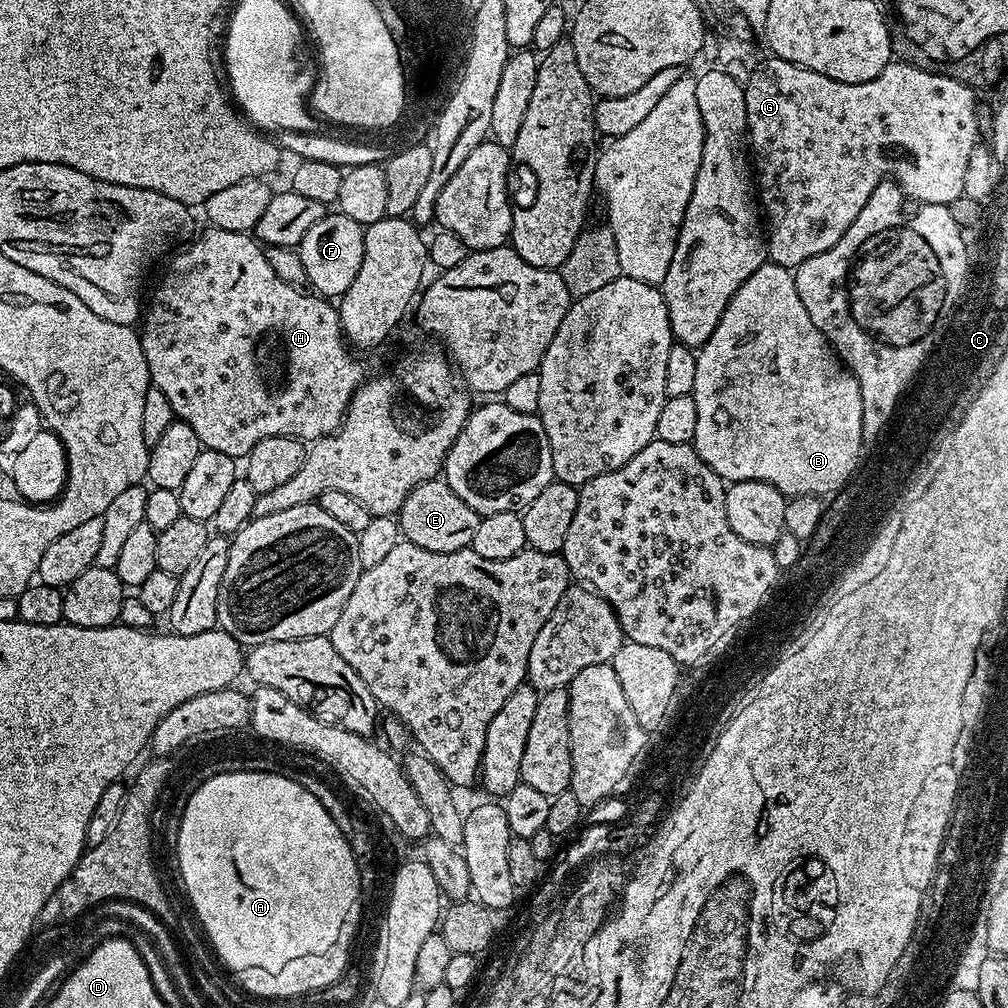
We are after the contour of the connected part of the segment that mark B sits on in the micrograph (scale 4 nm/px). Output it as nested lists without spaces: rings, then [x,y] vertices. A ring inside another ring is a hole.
[[[766,262],[730,298],[718,326],[714,326],[714,334],[696,353],[698,371],[694,378],[694,406],[698,406],[698,426],[694,429],[692,444],[696,453],[718,474],[725,482],[737,480],[758,480],[773,484],[785,497],[794,496],[818,496],[823,497],[824,492],[836,494],[857,473],[862,464],[860,447],[866,443],[866,437],[862,430],[862,390],[849,368],[844,367],[843,360],[836,354],[836,349],[829,344],[828,340],[820,333],[818,326],[810,322],[810,314],[806,314],[806,306],[802,306],[802,298],[798,298],[798,286],[796,277],[789,269],[781,264]]]

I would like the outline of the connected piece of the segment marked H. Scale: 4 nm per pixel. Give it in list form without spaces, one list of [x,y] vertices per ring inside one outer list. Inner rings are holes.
[[[209,227],[207,231],[200,237],[197,235],[187,245],[188,252],[177,251],[171,257],[173,260],[172,265],[168,268],[168,273],[161,278],[160,285],[157,286],[156,293],[152,296],[152,301],[149,304],[147,301],[146,307],[143,309],[138,335],[142,354],[146,358],[151,387],[162,390],[162,394],[166,394],[172,407],[173,417],[186,421],[190,430],[194,430],[194,434],[198,434],[204,448],[218,450],[233,458],[247,457],[248,452],[254,450],[256,443],[267,436],[293,436],[296,440],[311,442],[330,435],[344,421],[344,415],[349,402],[352,401],[353,394],[366,379],[366,371],[364,372],[363,366],[351,356],[353,353],[344,339],[337,305],[331,299],[282,282],[282,278],[278,278],[278,274],[274,274],[270,262],[266,262],[264,248],[249,233],[214,227]]]

